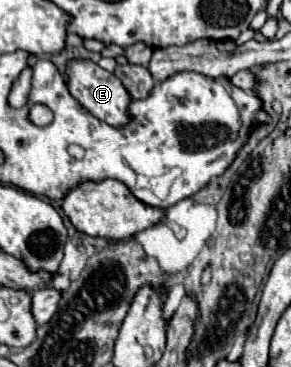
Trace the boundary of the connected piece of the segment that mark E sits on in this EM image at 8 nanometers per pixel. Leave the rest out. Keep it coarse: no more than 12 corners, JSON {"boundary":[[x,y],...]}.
{"boundary":[[93,61],[67,65],[69,93],[111,127],[131,123],[131,95]]}

